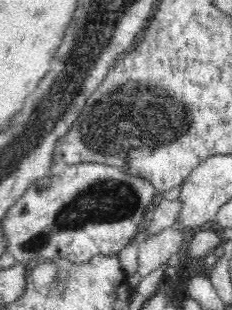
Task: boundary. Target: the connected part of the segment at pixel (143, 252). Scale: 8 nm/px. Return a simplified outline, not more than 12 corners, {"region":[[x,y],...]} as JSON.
{"region":[[168,227],[139,244],[136,275],[148,276],[182,246]]}

